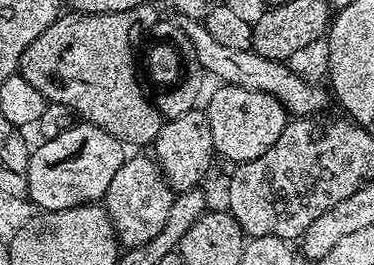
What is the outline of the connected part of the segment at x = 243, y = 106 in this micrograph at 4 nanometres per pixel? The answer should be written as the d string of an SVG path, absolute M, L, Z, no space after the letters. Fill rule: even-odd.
M218 86L210 105L205 105L208 114L208 126L212 126L212 142L215 153L223 161L241 162L260 158L268 146L280 138L288 122L288 111L272 93L260 93L256 90L241 89L240 86Z

